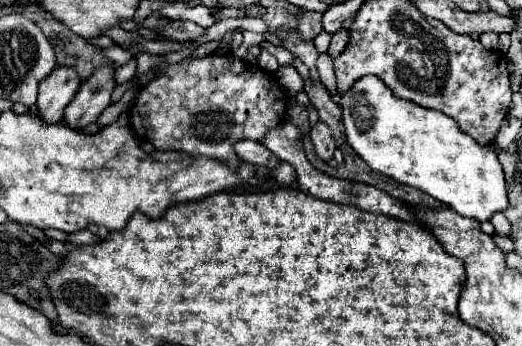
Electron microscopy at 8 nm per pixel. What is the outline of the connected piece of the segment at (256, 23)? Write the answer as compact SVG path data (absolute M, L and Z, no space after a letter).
M246 17L242 19L242 22L245 25L244 27L242 26L242 24L240 24L240 27L238 28L235 27L235 28L236 29L240 28L242 31L249 30L259 34L263 34L266 30L268 30L265 27L265 22L260 17L256 18Z

